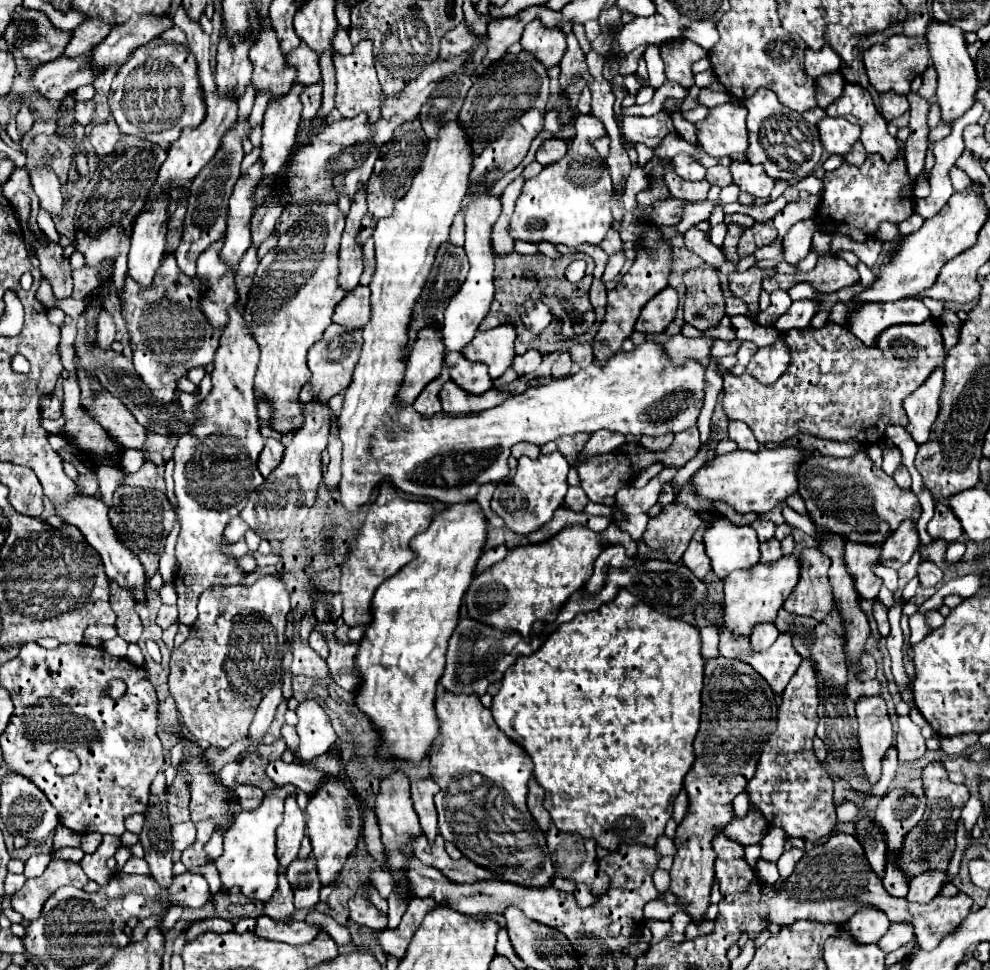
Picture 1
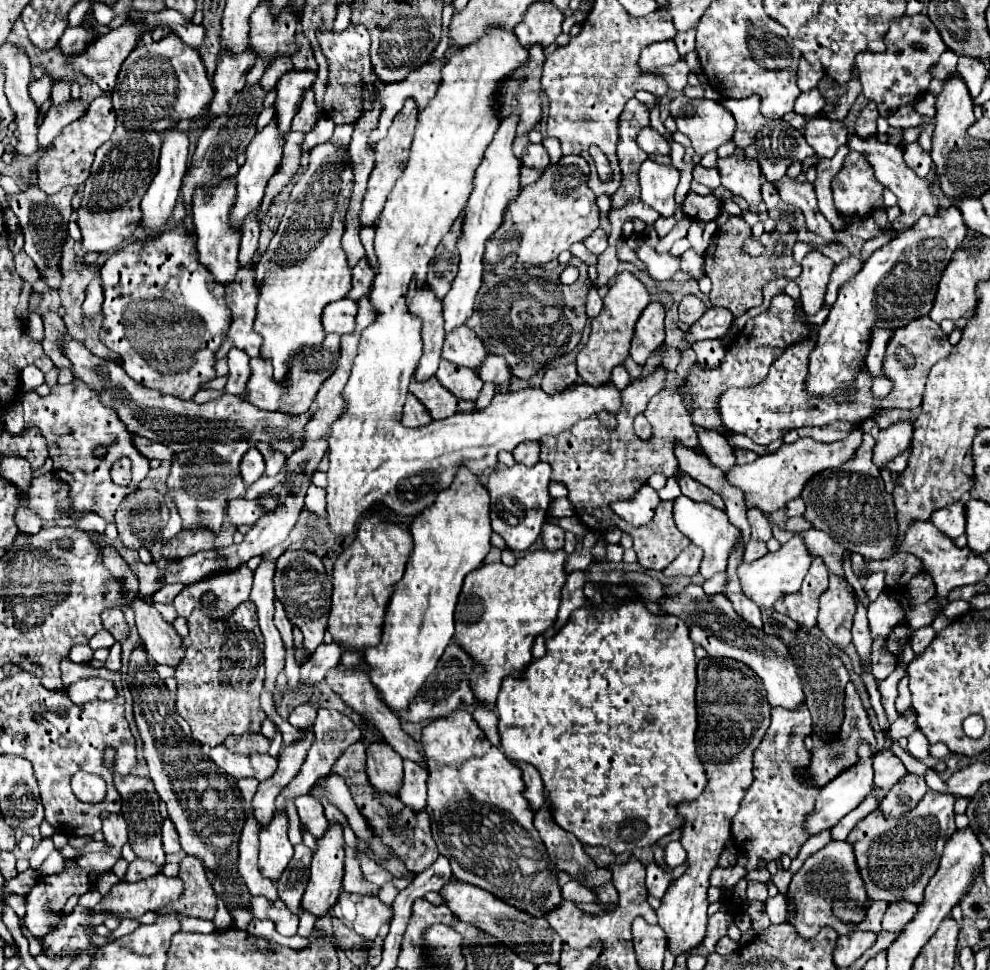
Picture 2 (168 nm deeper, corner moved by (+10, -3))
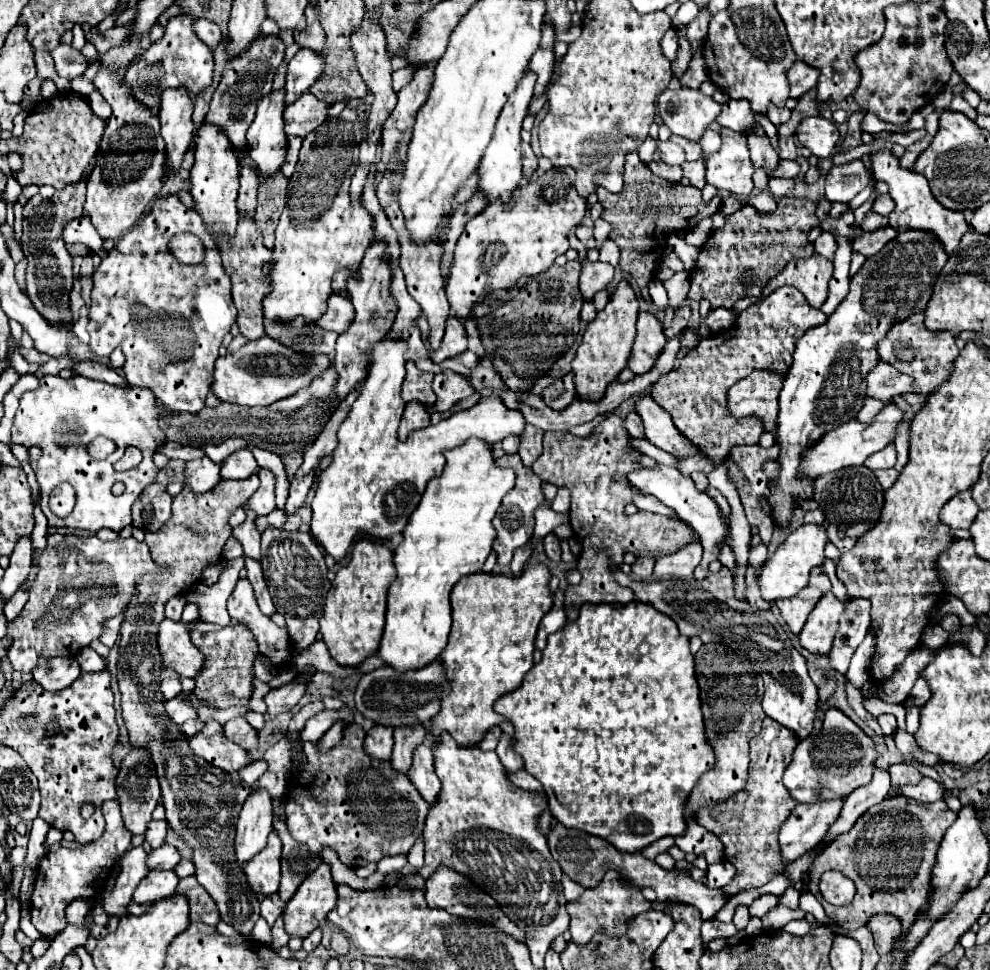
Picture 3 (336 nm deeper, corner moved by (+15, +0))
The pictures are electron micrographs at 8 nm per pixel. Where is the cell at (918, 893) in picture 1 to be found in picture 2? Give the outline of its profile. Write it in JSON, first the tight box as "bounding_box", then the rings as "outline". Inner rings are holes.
{"bounding_box":[882,902,918,932],"outline":[[[898,902],[898,904],[890,904],[884,918],[882,918],[882,930],[886,932],[900,932],[916,914],[918,906],[910,904],[910,902]]]}

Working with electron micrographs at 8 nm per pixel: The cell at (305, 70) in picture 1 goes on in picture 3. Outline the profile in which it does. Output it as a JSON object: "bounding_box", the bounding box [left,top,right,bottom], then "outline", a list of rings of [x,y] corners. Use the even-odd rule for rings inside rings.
{"bounding_box":[293,5,325,53],"outline":[[[309,5],[305,9],[305,15],[307,15],[307,27],[301,31],[301,33],[293,33],[293,39],[295,43],[303,49],[311,49],[311,51],[317,51],[321,53],[321,47],[323,47],[323,41],[325,41],[325,35],[323,35],[323,29],[319,25],[319,17],[317,17],[317,9],[313,5]]]}

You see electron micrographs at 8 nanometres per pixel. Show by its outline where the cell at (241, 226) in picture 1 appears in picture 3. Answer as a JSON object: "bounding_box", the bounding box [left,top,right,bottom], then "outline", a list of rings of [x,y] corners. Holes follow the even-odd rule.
{"bounding_box":[247,91,287,183],"outline":[[[273,91],[257,105],[257,115],[247,129],[249,155],[257,167],[257,177],[265,183],[281,169],[287,153],[287,135],[283,131],[283,91]]]}

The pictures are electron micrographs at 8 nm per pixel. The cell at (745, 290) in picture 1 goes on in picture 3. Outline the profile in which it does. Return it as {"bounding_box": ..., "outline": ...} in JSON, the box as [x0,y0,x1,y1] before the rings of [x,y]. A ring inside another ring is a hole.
{"bounding_box":[689,199,817,307],"outline":[[[803,199],[803,207],[809,207],[809,209],[803,209],[803,211],[797,211],[797,213],[803,213],[801,217],[797,217],[797,227],[795,229],[763,229],[763,231],[753,231],[753,229],[741,229],[741,231],[723,231],[723,229],[717,229],[709,235],[707,243],[701,247],[701,253],[699,253],[699,259],[697,259],[697,265],[691,269],[691,289],[689,289],[689,299],[709,299],[711,301],[711,307],[733,307],[737,299],[743,299],[743,297],[759,297],[763,287],[767,285],[767,281],[771,277],[775,277],[777,273],[781,273],[781,269],[793,261],[793,259],[801,259],[801,257],[809,257],[813,253],[813,245],[807,241],[807,231],[815,225],[817,217],[813,215],[815,207],[811,205],[809,199]]]}

